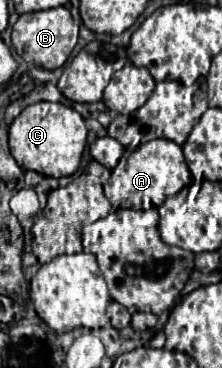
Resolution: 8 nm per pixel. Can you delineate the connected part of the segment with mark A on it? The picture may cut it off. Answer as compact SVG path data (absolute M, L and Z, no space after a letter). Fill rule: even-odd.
M160 138L138 146L127 157L126 164L120 162L111 171L111 177L103 186L103 190L114 210L129 209L131 205L135 210L148 210L153 206L160 207L166 198L178 194L190 182L192 174L186 166L182 146L174 144L172 140Z

